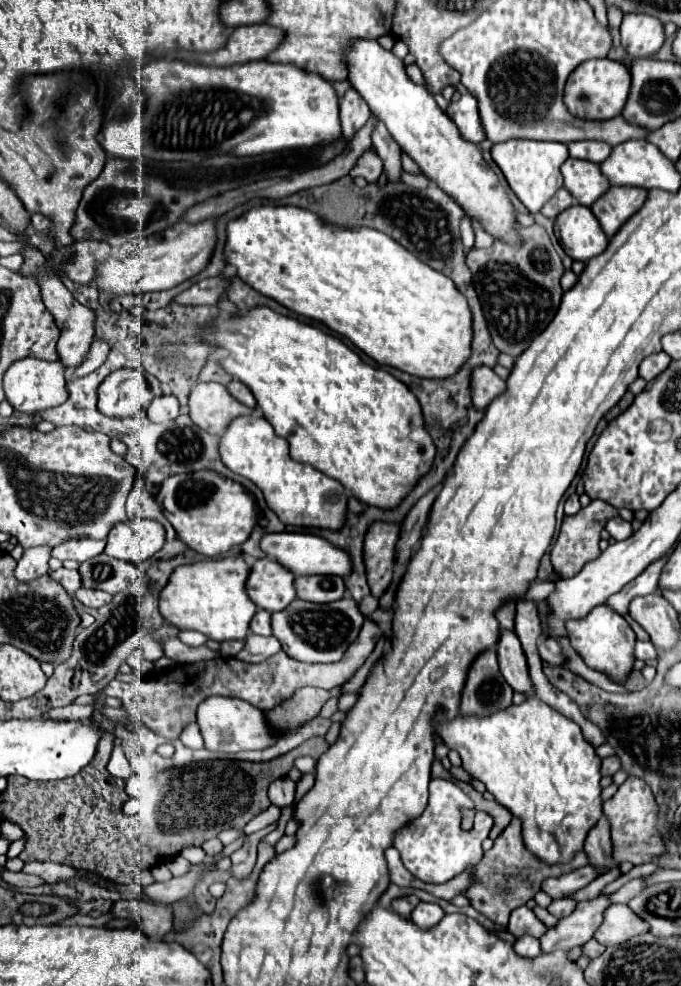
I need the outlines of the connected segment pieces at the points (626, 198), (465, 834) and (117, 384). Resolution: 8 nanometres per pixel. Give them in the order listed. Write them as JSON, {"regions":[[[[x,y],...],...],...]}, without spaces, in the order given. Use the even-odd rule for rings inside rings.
{"regions":[[[[611,187],[599,201],[591,205],[607,237],[613,237],[645,203],[647,191],[641,187]]],[[[431,779],[429,803],[425,811],[419,817],[415,817],[409,825],[403,825],[399,831],[395,831],[393,847],[401,853],[401,861],[407,867],[407,871],[411,871],[417,879],[425,883],[445,883],[459,875],[465,867],[481,861],[481,843],[489,837],[493,817],[483,811],[475,811],[473,827],[465,831],[461,827],[463,809],[473,809],[473,801],[469,799],[469,795],[465,795],[453,781]]],[[[135,369],[113,371],[99,385],[97,393],[97,407],[109,417],[133,417],[141,409],[147,409],[155,397],[145,375]]]]}

